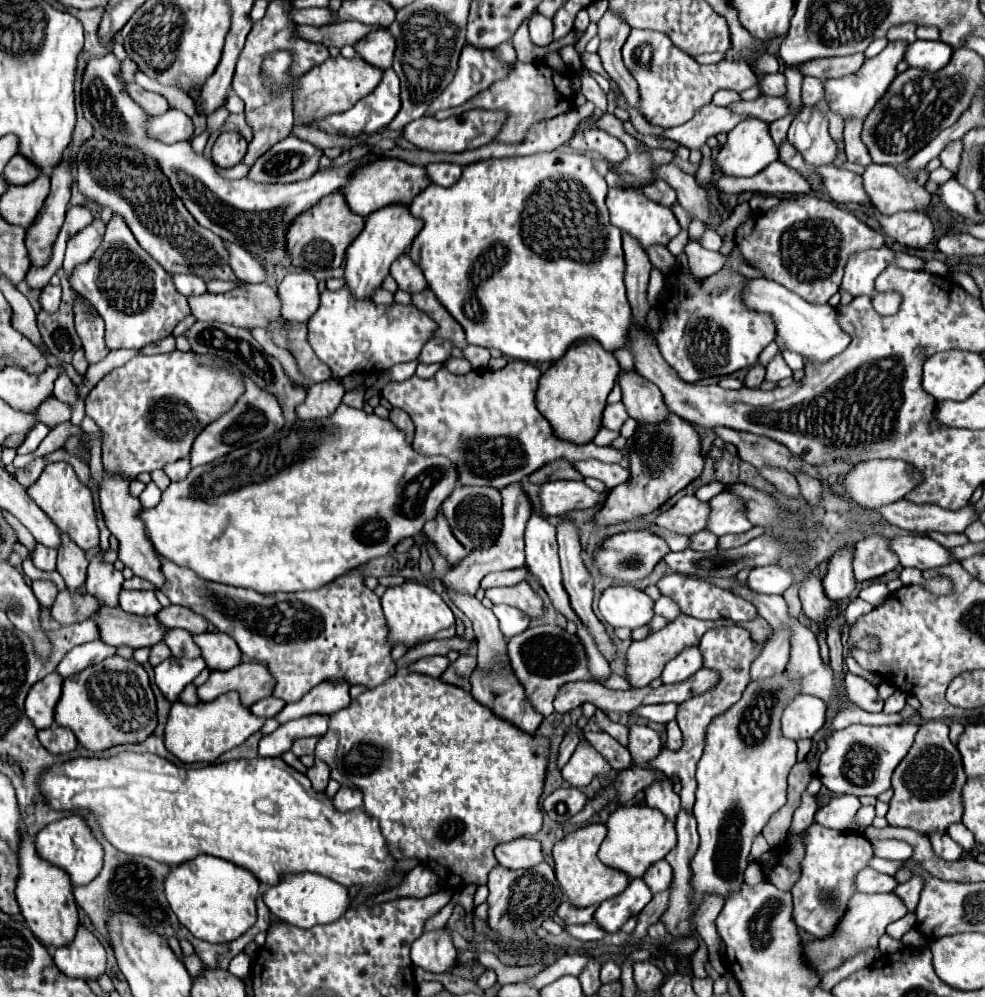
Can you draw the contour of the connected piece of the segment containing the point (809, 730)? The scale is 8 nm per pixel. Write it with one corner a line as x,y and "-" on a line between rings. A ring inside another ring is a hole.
797,695
781,715
781,731
789,739
813,737
825,725
825,703
811,695

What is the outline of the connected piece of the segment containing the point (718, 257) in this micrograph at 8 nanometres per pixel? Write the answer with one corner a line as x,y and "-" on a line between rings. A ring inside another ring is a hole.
694,241
686,244
684,252
688,257
692,274
699,278
716,273
731,257
731,254
723,256
719,252
707,250

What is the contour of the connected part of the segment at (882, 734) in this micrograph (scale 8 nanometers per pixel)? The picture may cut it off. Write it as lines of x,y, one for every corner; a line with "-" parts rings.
901,723
901,725
883,725
883,727
869,727
869,725
849,725
847,729
835,731
827,737
827,749
819,757
817,777
821,783
837,793
851,793
855,797
863,795
881,795
891,787
891,775
901,759
913,745
917,733
915,723

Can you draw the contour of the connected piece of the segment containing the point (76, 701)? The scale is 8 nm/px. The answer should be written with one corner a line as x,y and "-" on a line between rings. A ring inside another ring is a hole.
107,657
99,665
93,665
73,677
67,677
63,681
63,695
59,699
59,705
55,707
55,721
61,727
67,727
75,733
77,741
89,749
89,751
105,751
119,743
141,743
145,741
157,727
155,717
155,695
149,685
147,671
135,661
135,659
123,659
123,657

